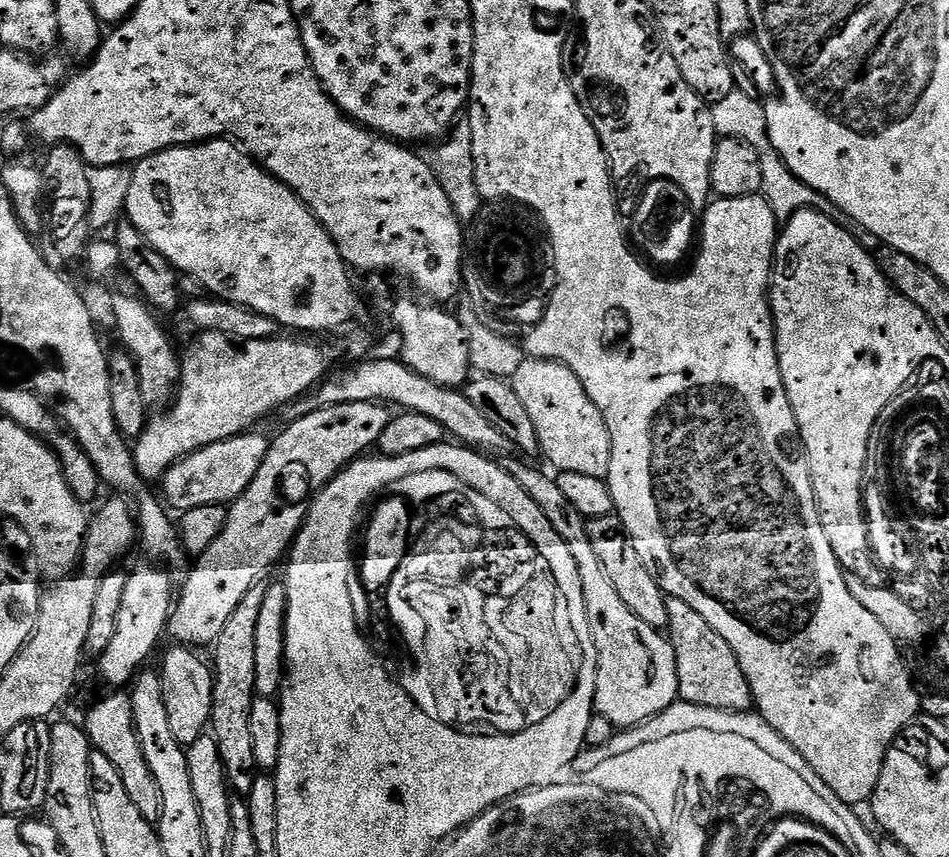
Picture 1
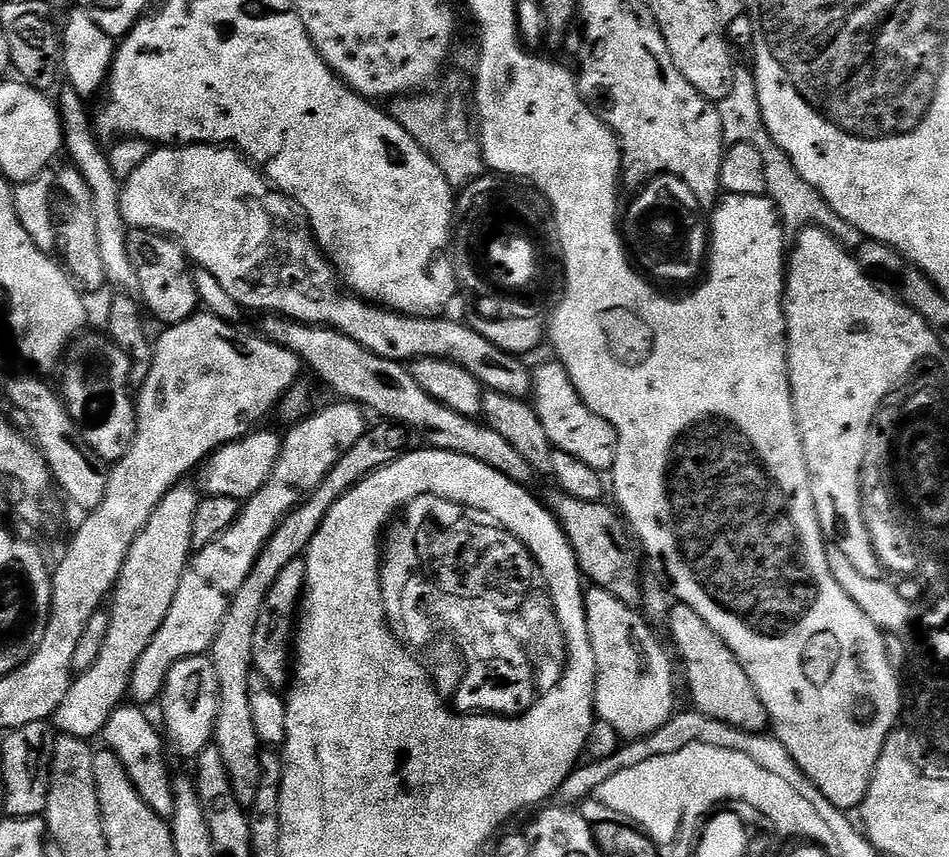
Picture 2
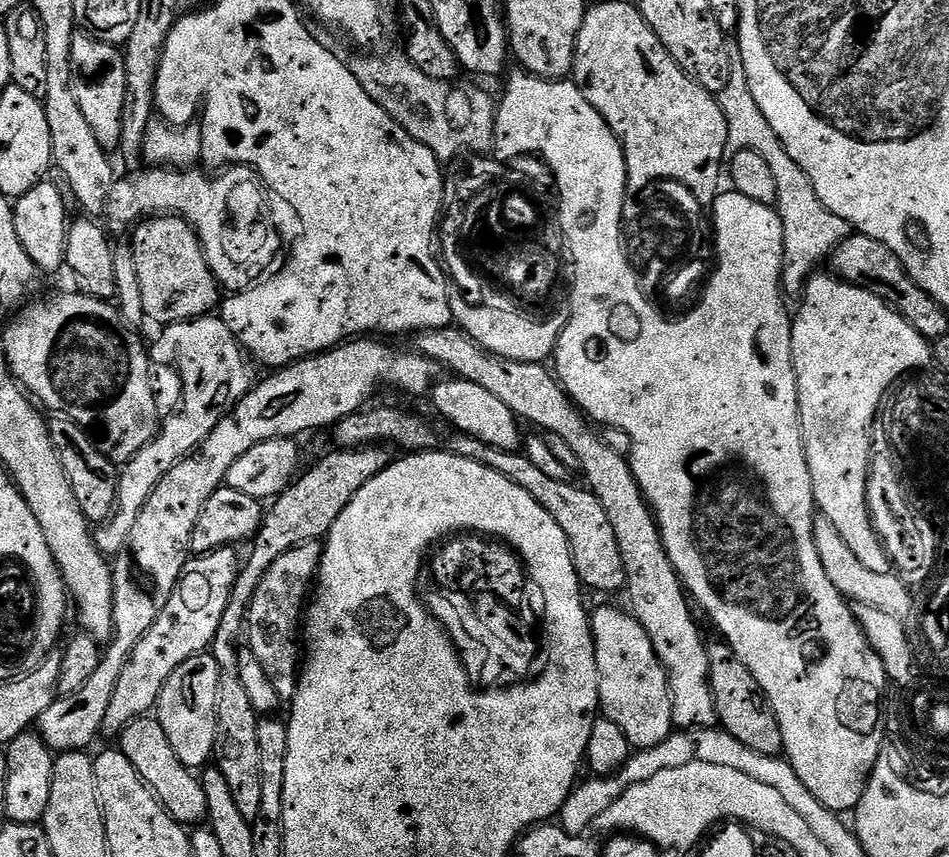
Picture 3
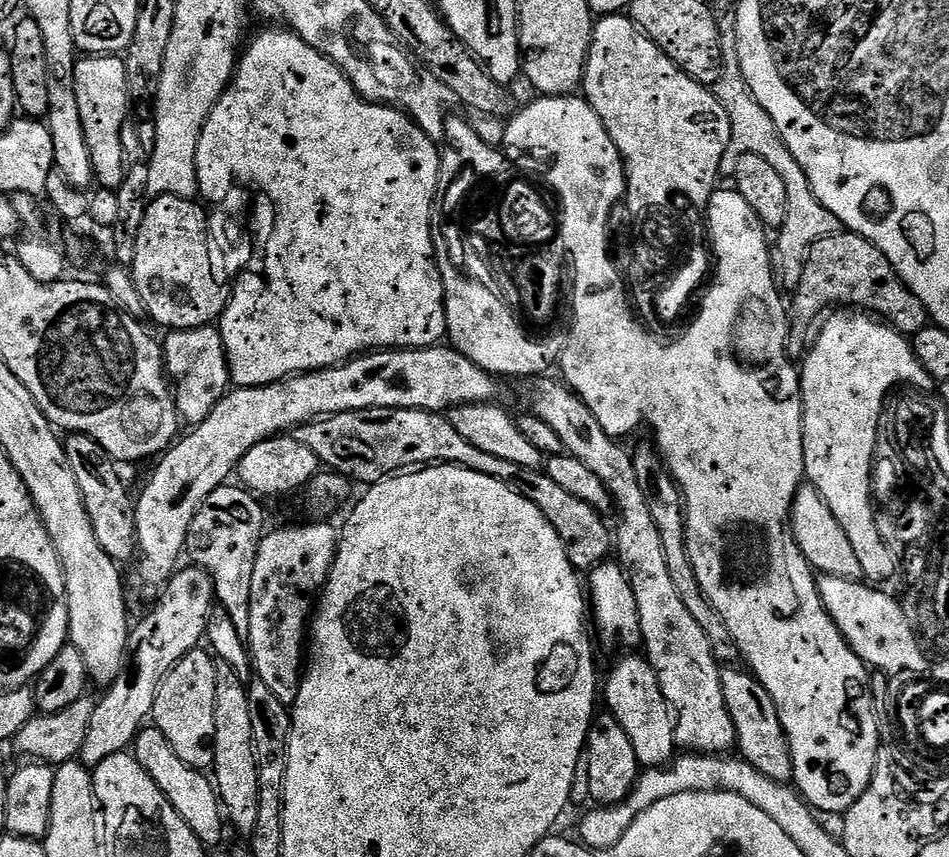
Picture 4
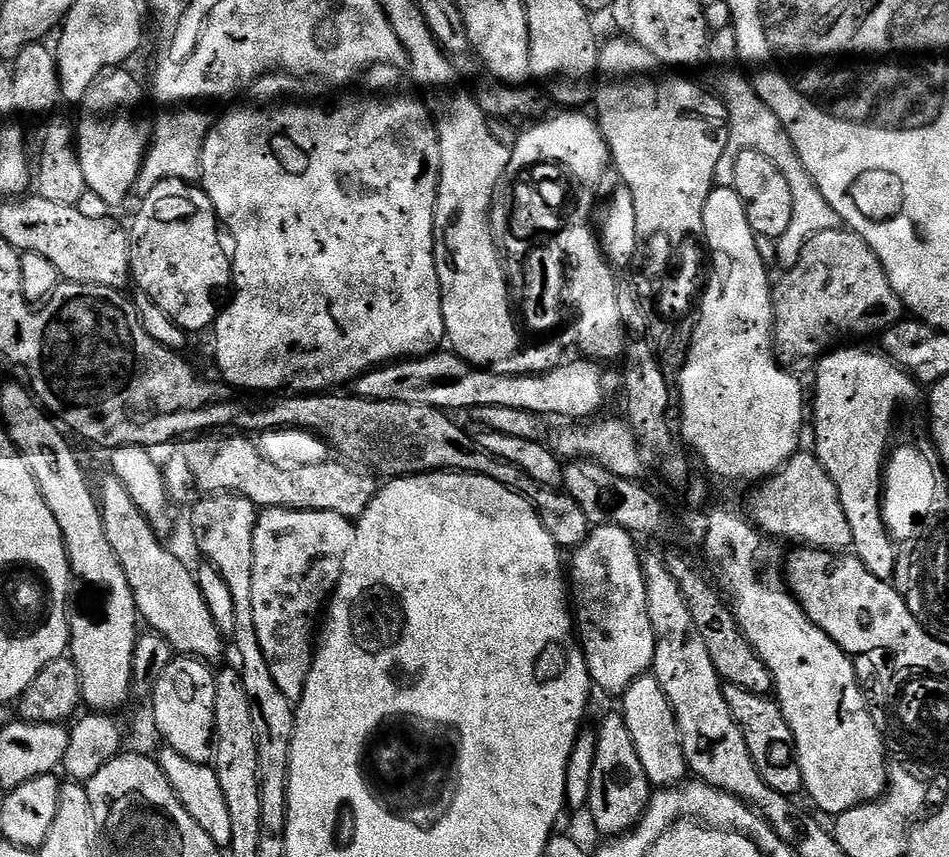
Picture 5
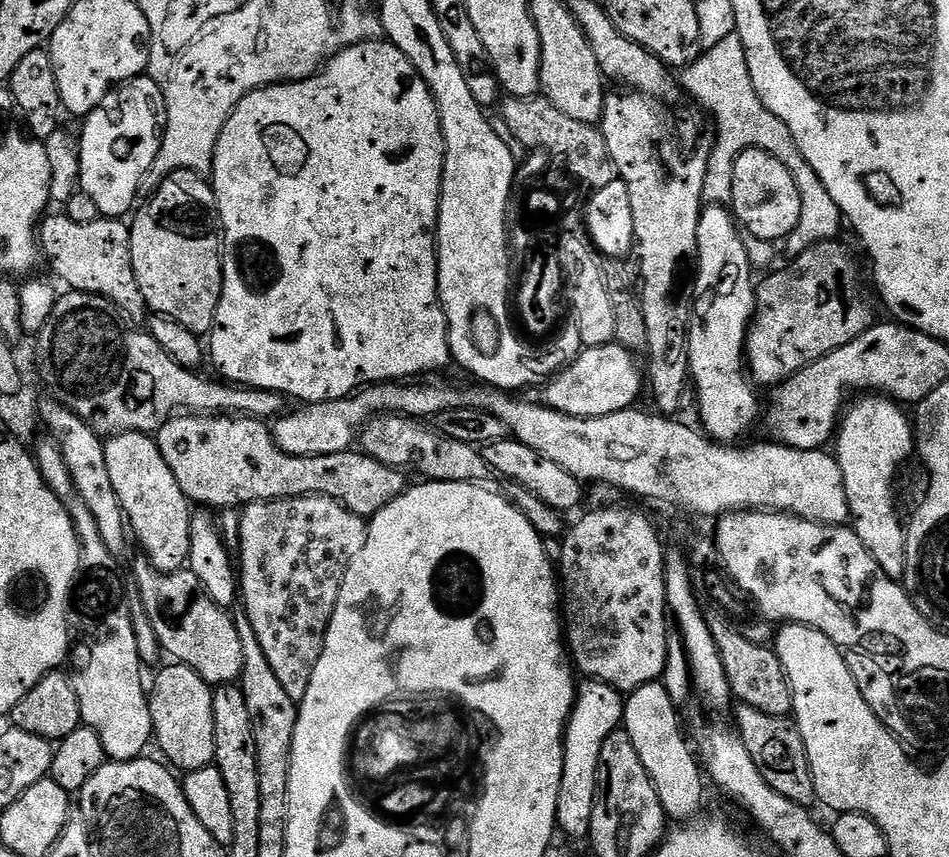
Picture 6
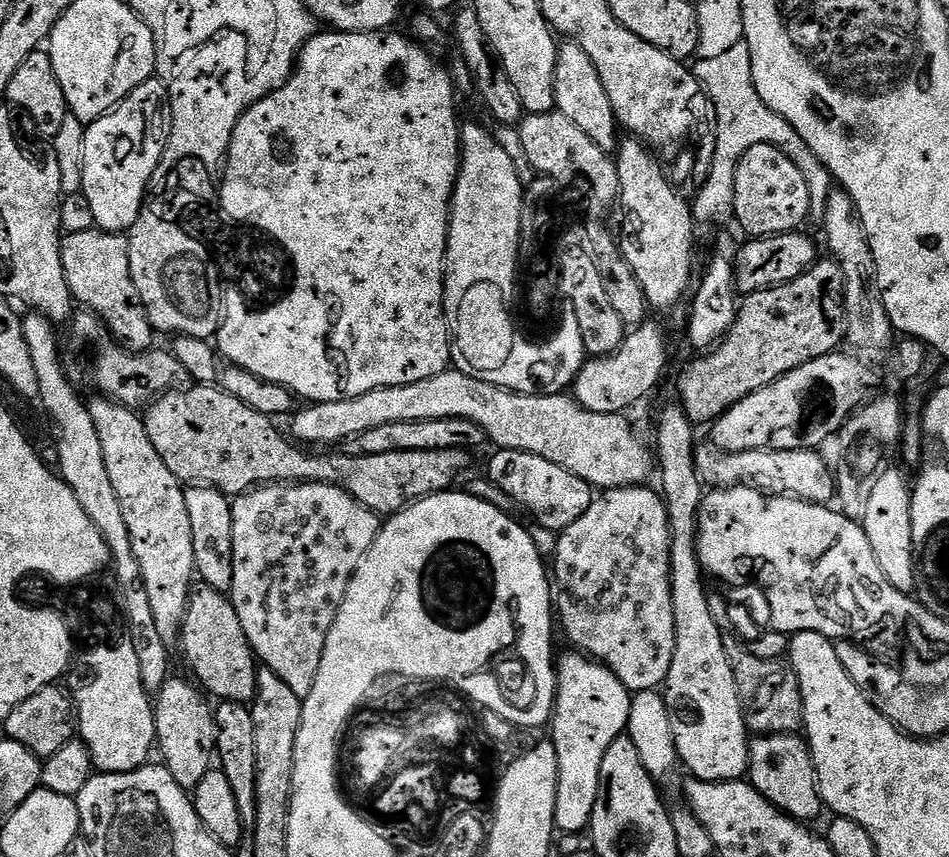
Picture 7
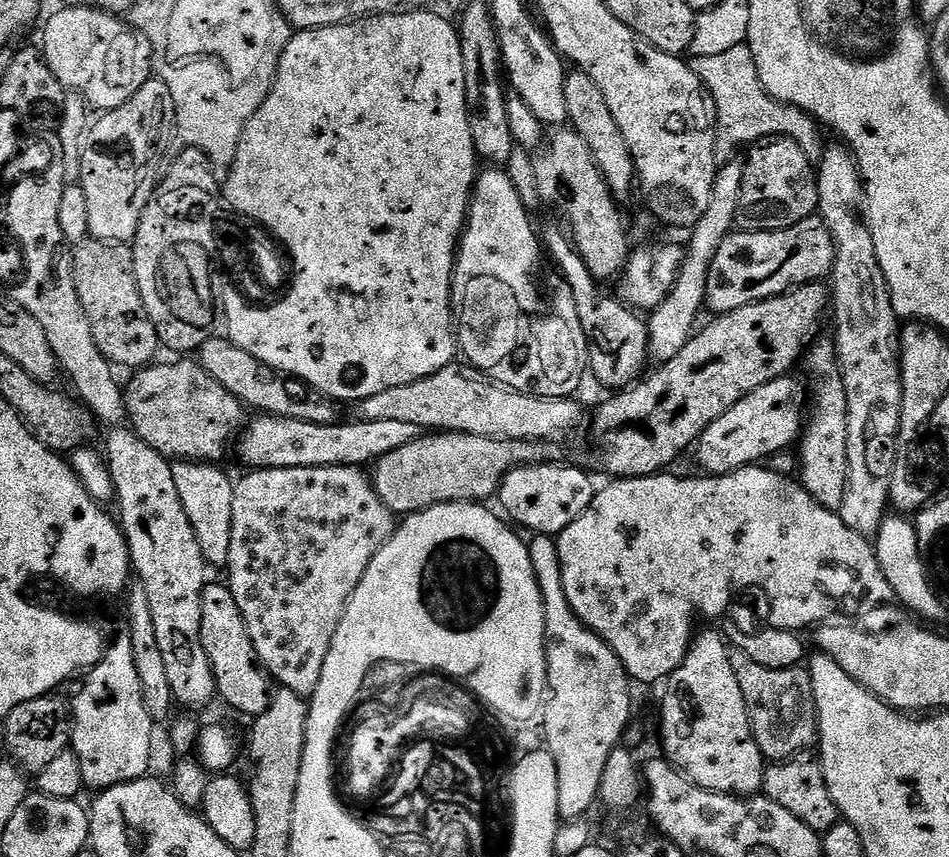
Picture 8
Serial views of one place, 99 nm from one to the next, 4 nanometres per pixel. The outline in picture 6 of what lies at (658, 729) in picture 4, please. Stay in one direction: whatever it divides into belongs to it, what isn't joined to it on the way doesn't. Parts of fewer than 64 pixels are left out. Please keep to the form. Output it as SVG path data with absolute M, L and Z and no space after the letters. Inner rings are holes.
M663 683L647 684L625 699L622 728L630 734L634 750L638 750L642 766L646 766L646 774L650 774L650 782L654 782L654 790L662 802L665 817L669 821L692 822L701 815L706 776L697 753L690 747L689 737L687 740L680 729L680 716L676 712L679 712L678 705L670 698Z

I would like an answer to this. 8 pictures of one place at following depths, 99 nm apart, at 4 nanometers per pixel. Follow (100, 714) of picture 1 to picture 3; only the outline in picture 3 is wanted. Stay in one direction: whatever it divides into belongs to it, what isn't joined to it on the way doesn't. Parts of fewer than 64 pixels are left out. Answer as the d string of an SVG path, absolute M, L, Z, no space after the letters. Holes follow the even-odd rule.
M151 715L140 716L126 726L118 737L118 750L130 758L130 766L142 778L142 782L156 795L160 805L169 814L185 826L200 826L208 819L206 793L201 784L201 777L193 769L186 767L174 754L166 730Z

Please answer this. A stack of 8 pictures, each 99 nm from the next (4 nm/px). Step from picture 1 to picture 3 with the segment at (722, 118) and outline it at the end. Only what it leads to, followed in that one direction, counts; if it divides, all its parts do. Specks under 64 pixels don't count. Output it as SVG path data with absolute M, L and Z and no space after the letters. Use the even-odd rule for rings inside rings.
M729 42L726 46L726 54L730 54L730 82L726 82L726 90L718 94L720 109L726 118L726 130L728 131L728 152L741 152L742 150L754 150L754 154L760 155L770 166L774 173L774 182L778 185L778 198L775 207L780 213L780 220L784 223L784 271L782 273L782 291L785 297L803 297L804 286L809 276L817 271L816 263L819 260L827 261L846 238L854 234L852 225L842 218L838 218L826 206L822 206L822 198L814 194L814 186L810 178L786 154L786 146L774 134L774 126L766 122L766 114L758 102L754 102L754 94L750 94L750 82L746 78L746 66L740 57L740 45Z

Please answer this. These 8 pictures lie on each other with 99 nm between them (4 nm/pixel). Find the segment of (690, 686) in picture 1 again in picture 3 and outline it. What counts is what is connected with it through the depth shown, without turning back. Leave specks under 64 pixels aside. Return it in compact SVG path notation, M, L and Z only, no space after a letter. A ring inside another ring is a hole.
M717 642L709 643L708 647L708 681L712 687L712 698L716 707L716 718L719 727L730 733L742 746L754 750L758 754L779 757L784 751L782 730L778 726L778 718L774 710L768 705L762 686L746 670L742 658L734 654L729 644Z

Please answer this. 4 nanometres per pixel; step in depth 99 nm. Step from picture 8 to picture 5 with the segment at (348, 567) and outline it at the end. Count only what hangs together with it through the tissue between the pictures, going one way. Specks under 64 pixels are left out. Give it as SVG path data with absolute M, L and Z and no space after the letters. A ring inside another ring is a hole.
M265 508L257 515L254 526L254 630L258 630L258 646L262 646L262 654L266 654L266 666L270 666L270 675L274 677L274 682L282 694L294 706L299 705L300 699L304 696L306 682L310 678L312 669L312 658L314 655L314 645L318 640L318 625L322 620L322 613L329 603L330 597L335 592L342 578L342 562L346 562L346 553L350 551L350 546L354 542L356 533L355 523L347 520L342 514L334 514L330 510L294 510L293 508Z

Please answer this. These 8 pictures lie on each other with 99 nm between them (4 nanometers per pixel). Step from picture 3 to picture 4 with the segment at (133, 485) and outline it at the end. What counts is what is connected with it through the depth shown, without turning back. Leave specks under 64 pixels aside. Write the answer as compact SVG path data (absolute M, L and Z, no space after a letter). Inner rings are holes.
M216 326L206 328L177 328L163 337L164 362L166 371L174 381L175 395L178 397L178 407L181 417L185 421L192 420L193 425L201 424L210 414L216 403L230 391L230 377L228 374L228 359L224 343L220 337L220 329Z

